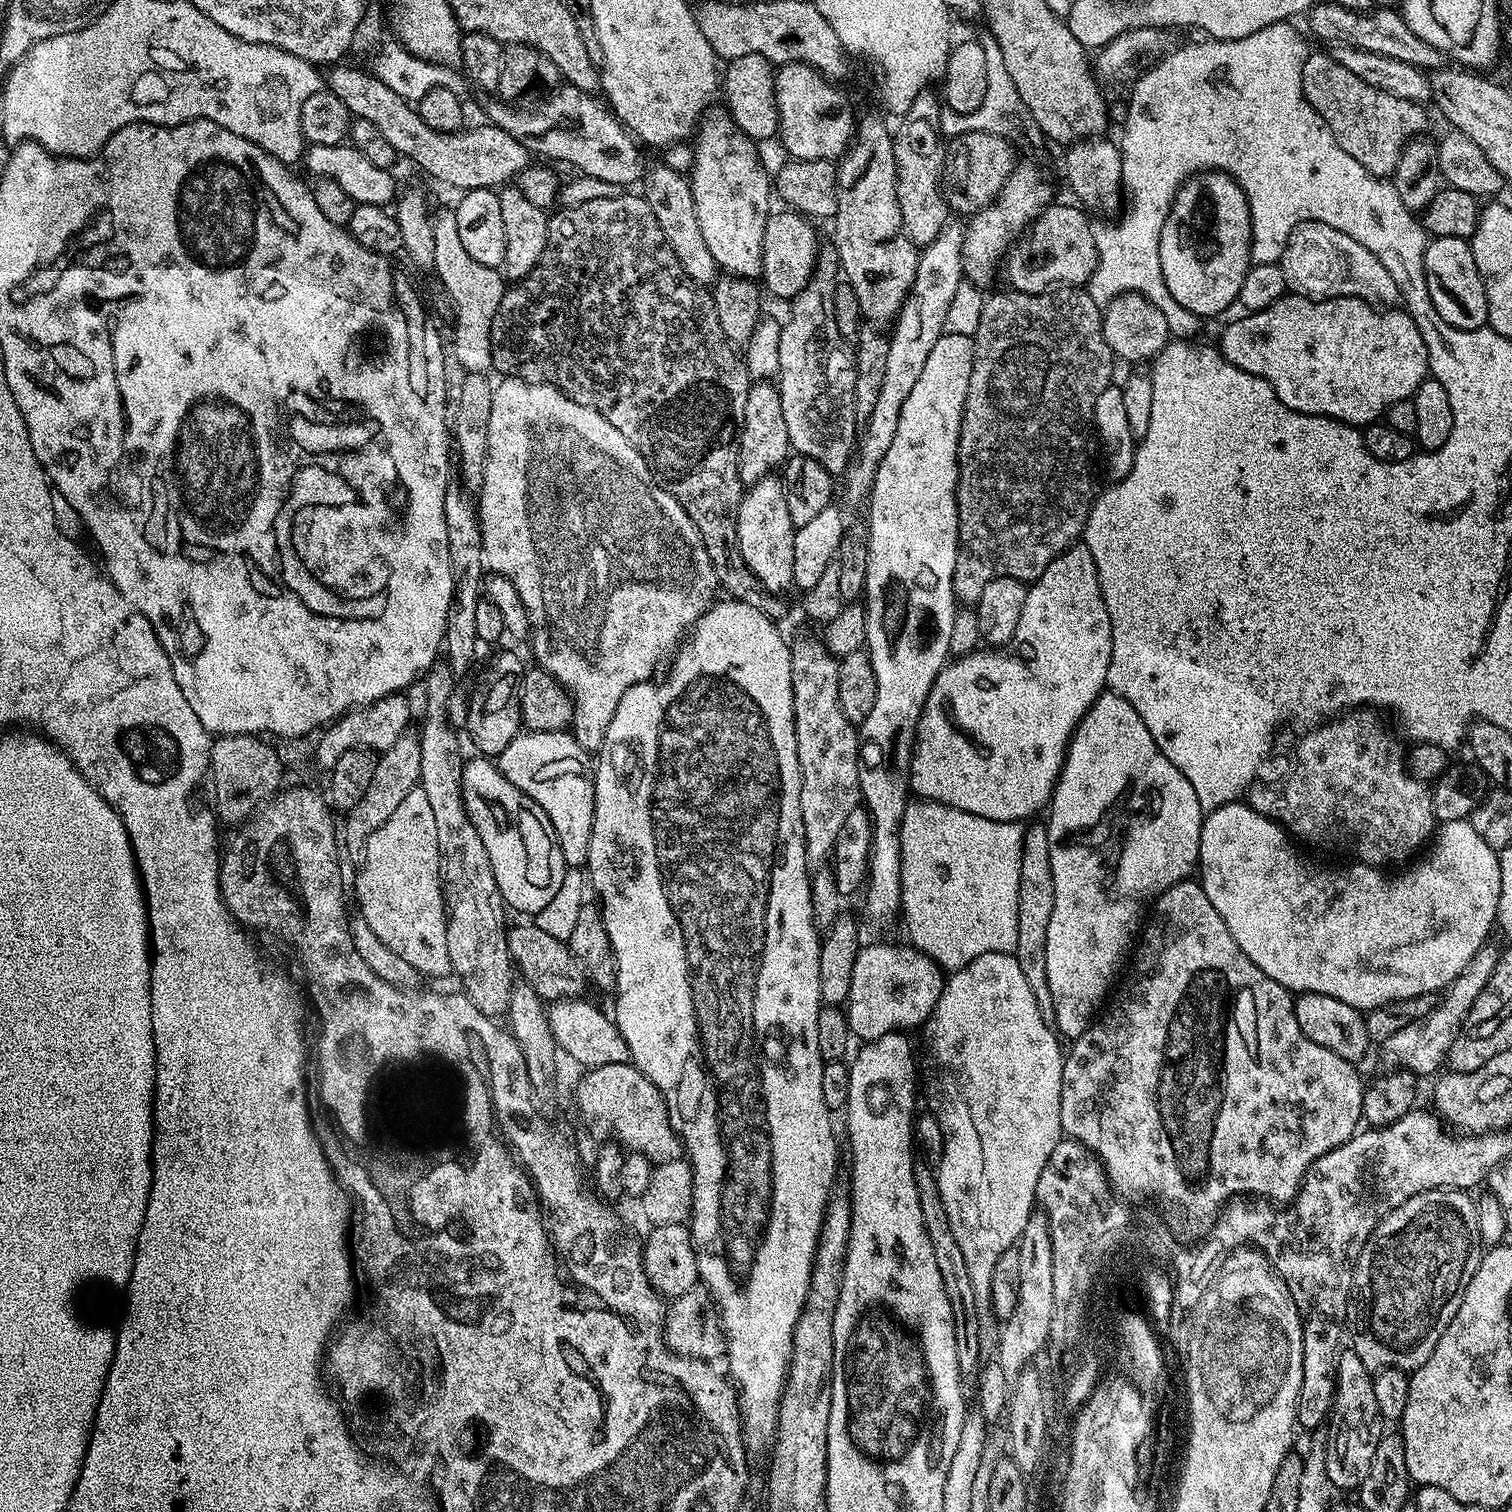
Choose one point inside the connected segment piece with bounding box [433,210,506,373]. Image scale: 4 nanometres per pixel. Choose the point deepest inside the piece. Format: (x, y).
(476, 291)

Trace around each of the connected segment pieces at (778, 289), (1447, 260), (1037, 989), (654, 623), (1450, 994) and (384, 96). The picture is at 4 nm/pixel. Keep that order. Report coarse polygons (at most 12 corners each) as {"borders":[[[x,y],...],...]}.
{"borders":[[[773,211],[762,236],[763,287],[784,302],[810,282],[813,221]],[[1429,239],[1430,302],[1458,330],[1487,325],[1472,246]],[[1047,823],[1024,828],[1014,953],[1038,1010],[1055,1025],[1046,982],[1054,911]],[[497,379],[487,571],[599,750],[716,603],[626,434]],[[1483,944],[1425,1020],[1383,1045],[1421,1077],[1445,1067],[1454,1038],[1494,974]],[[363,67],[327,91],[403,159],[459,190],[496,190],[530,164],[497,124],[434,130]]]}

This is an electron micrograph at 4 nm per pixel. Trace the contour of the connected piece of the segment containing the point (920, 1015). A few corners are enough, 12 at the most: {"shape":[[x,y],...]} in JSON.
{"shape":[[865,943],[846,1015],[860,1042],[919,1029],[945,969],[911,943]]}

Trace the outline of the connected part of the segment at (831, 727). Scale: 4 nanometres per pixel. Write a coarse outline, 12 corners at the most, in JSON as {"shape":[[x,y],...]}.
{"shape":[[790,644],[802,826],[812,866],[861,807],[860,733],[840,660]]}

